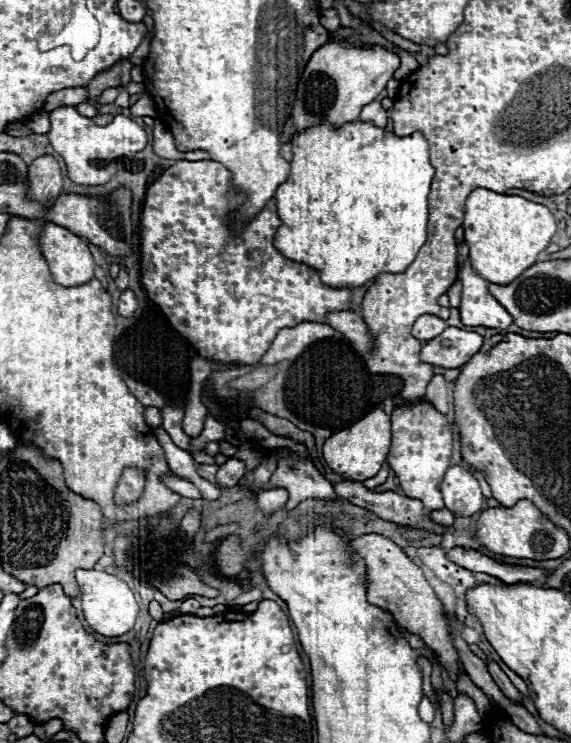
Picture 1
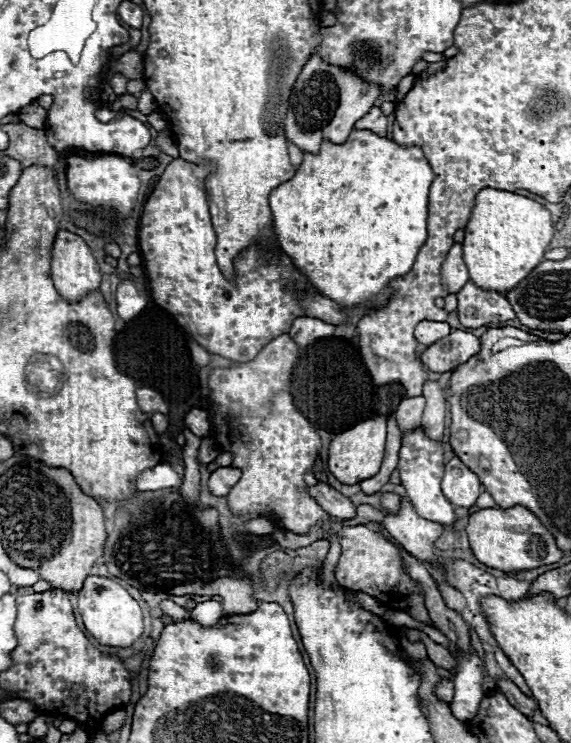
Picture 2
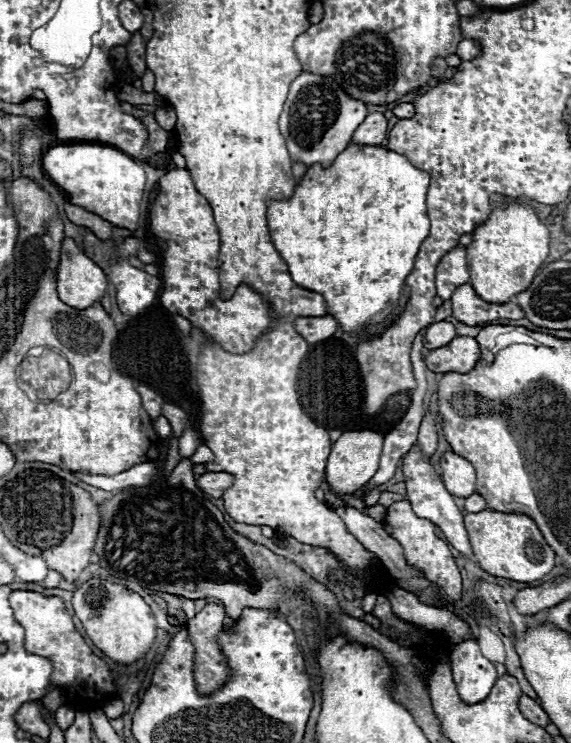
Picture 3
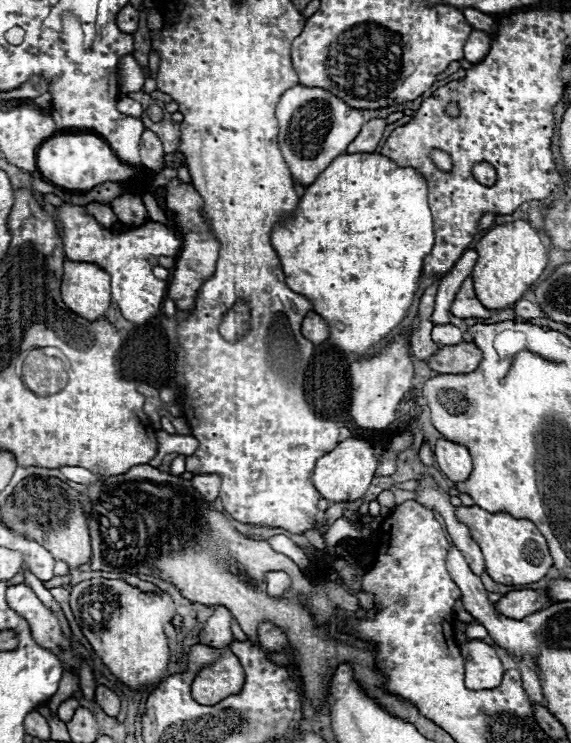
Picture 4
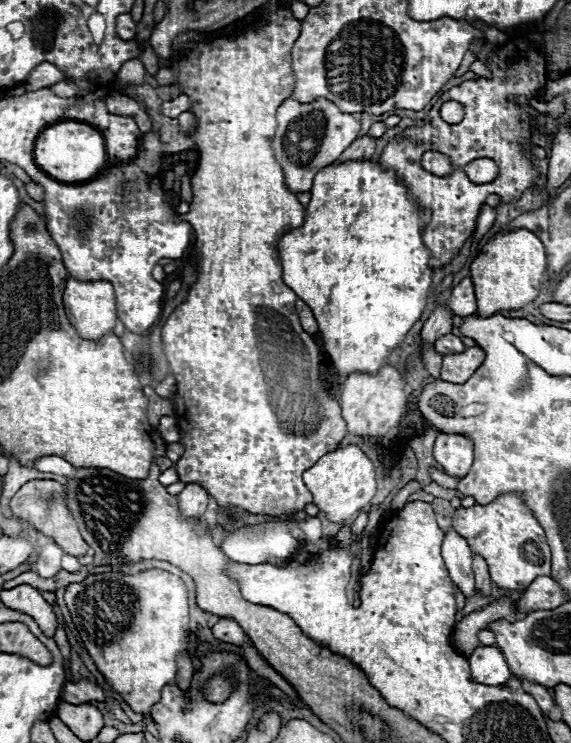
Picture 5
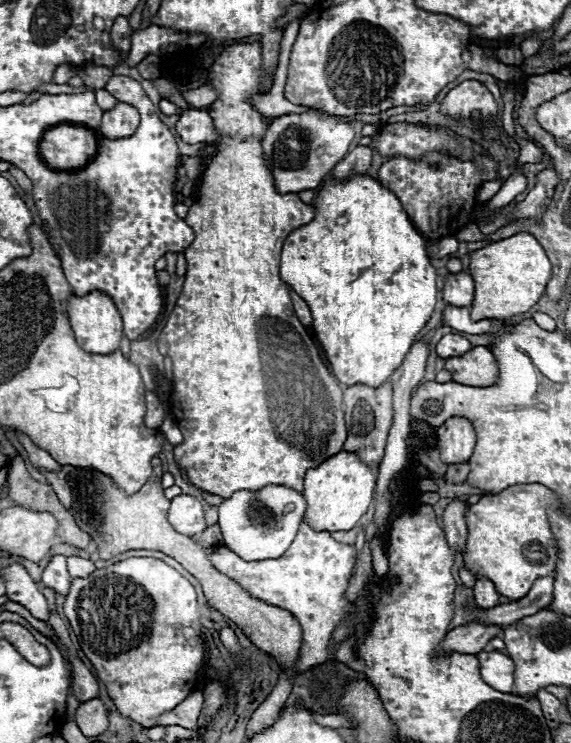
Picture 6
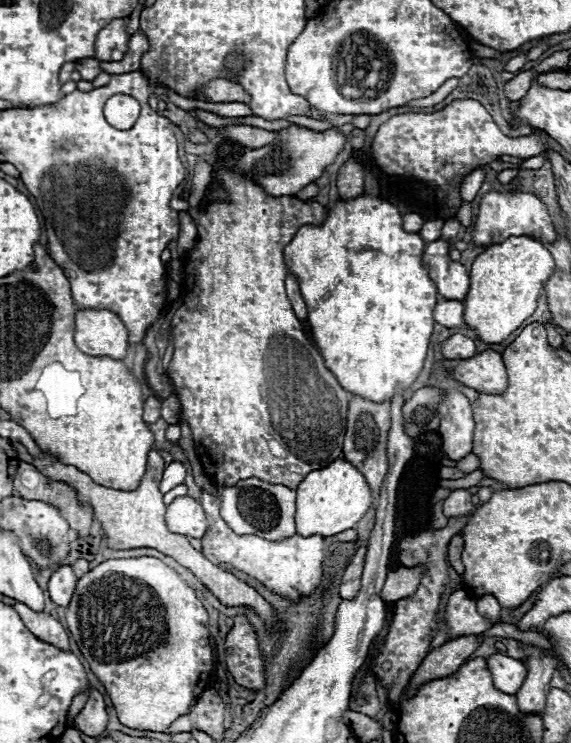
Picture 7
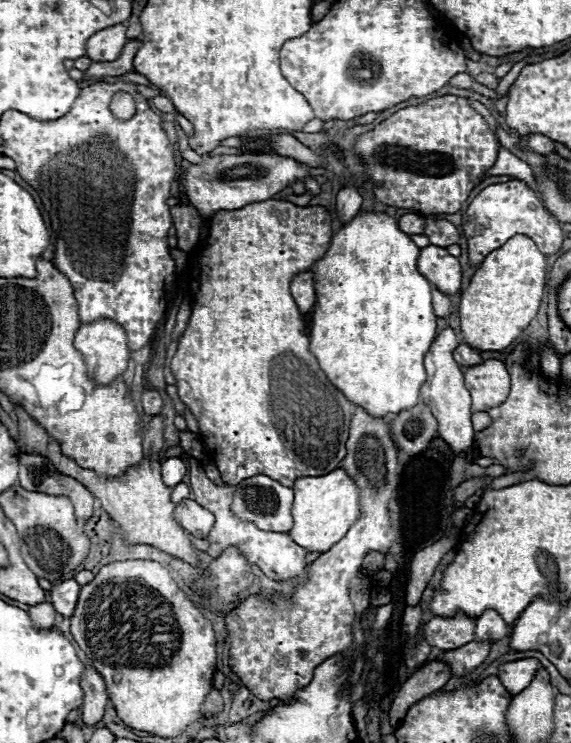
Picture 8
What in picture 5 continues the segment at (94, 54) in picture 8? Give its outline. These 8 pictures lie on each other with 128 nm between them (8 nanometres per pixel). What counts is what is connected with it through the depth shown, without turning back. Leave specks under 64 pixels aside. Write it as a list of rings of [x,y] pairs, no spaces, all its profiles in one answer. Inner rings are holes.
[[[120,14],[120,16],[116,18],[116,32],[118,32],[118,36],[120,36],[122,40],[134,38],[134,34],[136,34],[136,22],[132,20],[130,14]]]

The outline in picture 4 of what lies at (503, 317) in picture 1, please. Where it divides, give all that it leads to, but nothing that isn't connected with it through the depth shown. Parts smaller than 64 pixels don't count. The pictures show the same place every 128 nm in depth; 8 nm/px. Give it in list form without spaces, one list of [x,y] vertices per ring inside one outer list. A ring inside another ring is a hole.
[[[466,278],[464,284],[460,286],[460,290],[454,296],[454,302],[450,306],[450,312],[458,318],[490,318],[494,314],[494,310],[488,310],[478,302],[478,298],[472,290],[472,278]],[[518,300],[514,306],[510,306],[514,310],[514,314],[518,318],[524,318],[524,320],[530,320],[530,318],[540,318],[544,316],[544,312],[540,312],[540,308],[536,308],[536,304],[528,302],[528,300]]]

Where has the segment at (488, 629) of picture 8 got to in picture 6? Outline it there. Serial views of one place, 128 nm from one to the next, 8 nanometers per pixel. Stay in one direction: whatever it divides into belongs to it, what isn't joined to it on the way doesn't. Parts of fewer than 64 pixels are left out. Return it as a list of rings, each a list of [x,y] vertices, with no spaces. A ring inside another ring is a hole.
[[[478,578],[474,584],[474,598],[480,608],[494,608],[498,604],[498,592],[488,578]]]

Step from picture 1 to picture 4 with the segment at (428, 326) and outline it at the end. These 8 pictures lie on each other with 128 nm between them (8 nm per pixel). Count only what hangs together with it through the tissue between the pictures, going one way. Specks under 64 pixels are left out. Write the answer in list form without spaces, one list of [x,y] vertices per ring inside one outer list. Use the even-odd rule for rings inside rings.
[[[438,324],[432,328],[432,340],[438,344],[438,346],[444,346],[444,344],[458,344],[462,340],[462,332],[460,328],[452,326],[452,324]]]

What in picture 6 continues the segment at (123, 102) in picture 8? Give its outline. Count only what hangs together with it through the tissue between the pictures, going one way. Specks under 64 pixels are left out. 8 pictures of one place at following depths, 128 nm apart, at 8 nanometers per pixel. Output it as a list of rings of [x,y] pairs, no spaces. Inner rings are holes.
[[[118,102],[115,110],[104,112],[100,122],[100,132],[108,140],[128,138],[136,132],[140,124],[140,114],[136,108],[127,103]]]

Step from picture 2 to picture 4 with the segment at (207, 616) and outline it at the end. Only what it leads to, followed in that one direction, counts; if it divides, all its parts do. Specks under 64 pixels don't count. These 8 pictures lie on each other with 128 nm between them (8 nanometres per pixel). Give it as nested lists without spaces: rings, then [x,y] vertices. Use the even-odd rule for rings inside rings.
[[[218,606],[214,614],[202,624],[202,630],[200,630],[202,644],[216,650],[228,648],[228,644],[234,640],[230,632],[230,618],[232,618],[230,612],[224,606]],[[202,674],[192,682],[192,696],[196,702],[212,706],[230,694],[236,694],[244,684],[244,674]]]

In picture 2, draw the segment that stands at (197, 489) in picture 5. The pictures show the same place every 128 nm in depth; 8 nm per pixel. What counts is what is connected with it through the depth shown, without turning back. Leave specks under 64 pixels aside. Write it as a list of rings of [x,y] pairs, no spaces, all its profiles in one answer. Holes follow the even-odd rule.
[[[224,466],[224,468],[218,468],[212,472],[210,480],[208,480],[208,490],[214,494],[214,496],[226,496],[230,492],[230,488],[240,480],[242,472],[234,466]]]

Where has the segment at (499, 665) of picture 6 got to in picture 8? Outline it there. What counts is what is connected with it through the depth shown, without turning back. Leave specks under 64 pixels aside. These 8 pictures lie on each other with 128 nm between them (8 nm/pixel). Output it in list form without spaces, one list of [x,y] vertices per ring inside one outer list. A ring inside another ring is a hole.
[[[524,658],[514,662],[504,662],[498,666],[498,678],[510,694],[520,694],[534,678],[540,662],[536,658]]]

